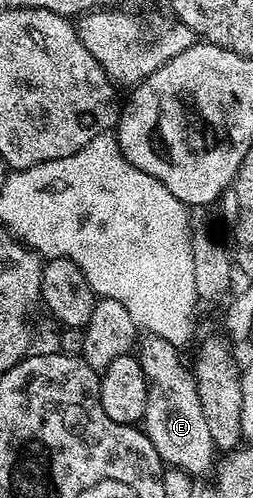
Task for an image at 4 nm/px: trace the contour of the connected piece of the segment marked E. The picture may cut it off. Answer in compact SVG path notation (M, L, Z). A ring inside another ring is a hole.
M151 335L145 339L141 341L142 349L140 344L136 355L150 386L144 417L146 437L152 446L156 446L156 454L160 454L163 465L170 467L171 464L190 476L209 473L216 464L216 449L212 434L208 434L208 418L204 418L204 406L200 404L193 371L182 361L183 353L172 346L172 342Z

